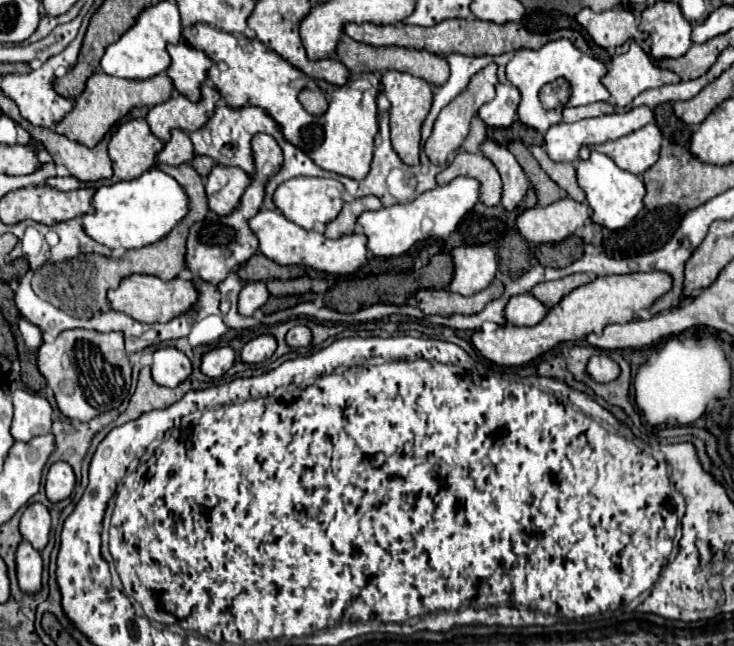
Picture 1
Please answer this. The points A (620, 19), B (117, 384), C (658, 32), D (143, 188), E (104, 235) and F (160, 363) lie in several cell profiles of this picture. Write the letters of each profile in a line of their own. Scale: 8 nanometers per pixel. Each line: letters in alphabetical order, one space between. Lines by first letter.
A
B
C
D E
F

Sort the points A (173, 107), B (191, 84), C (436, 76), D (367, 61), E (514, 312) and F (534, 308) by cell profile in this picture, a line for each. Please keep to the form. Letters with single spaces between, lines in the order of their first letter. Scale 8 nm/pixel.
A
B
C D
E F

